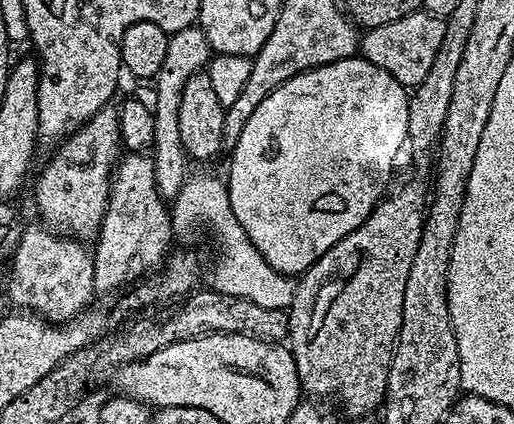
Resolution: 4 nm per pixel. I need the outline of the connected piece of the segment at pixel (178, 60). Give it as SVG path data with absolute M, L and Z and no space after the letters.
M192 25L181 29L170 36L165 62L161 64L161 69L155 74L153 80L153 86L155 86L153 158L159 191L163 194L164 200L167 201L174 200L189 174L189 168L187 168L189 156L181 145L181 128L177 121L177 113L181 110L181 89L185 89L185 81L189 81L189 77L193 77L200 69L208 66L212 55L209 41L199 26Z

